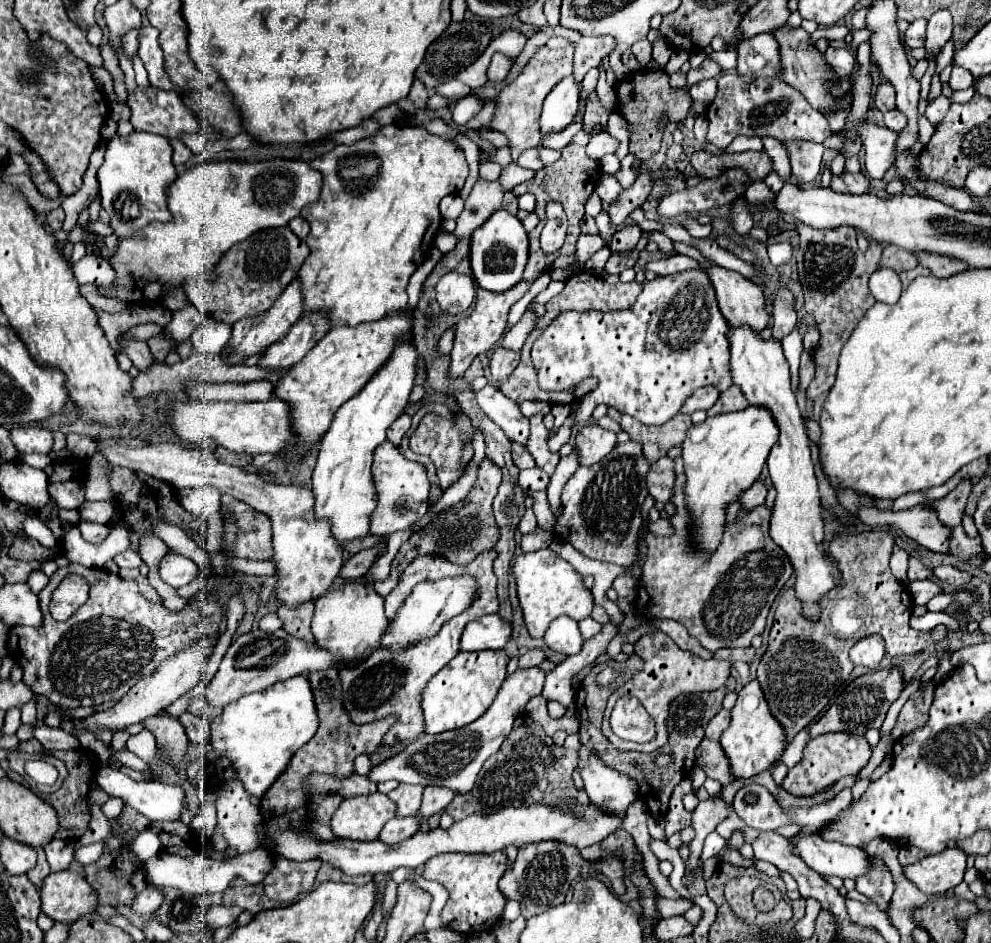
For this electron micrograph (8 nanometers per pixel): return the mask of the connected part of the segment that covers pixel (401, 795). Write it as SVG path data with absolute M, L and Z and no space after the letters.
M399 784L387 796L397 804L397 816L415 816L421 804L421 784Z

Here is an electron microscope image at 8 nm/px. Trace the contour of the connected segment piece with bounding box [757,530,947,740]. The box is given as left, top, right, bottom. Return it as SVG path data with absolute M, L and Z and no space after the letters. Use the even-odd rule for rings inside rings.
M879 530L835 534L827 552L833 556L843 584L821 598L819 620L803 616L803 604L797 600L795 588L785 590L781 596L769 632L767 652L757 668L757 680L773 716L783 724L789 740L793 740L799 730L807 728L809 722L835 700L837 688L841 688L853 670L849 648L863 636L883 636L891 660L913 656L947 640L947 628L943 624L931 632L917 632L909 626L913 601L908 588L897 582L889 570L893 546L893 536Z

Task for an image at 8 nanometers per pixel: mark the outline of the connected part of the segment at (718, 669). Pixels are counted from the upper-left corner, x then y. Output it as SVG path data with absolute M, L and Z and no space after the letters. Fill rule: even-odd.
M655 630L649 632L645 636L641 636L635 642L635 654L639 654L645 660L645 666L639 674L635 674L633 678L629 678L615 694L611 694L609 702L607 702L607 710L605 710L605 718L603 718L603 734L609 738L609 742L619 748L619 750L639 750L639 752L655 752L659 750L665 742L667 742L667 728L665 728L665 720L669 716L669 702L679 696L681 692L705 692L705 690L717 690L721 688L729 674L731 674L731 662L729 660L701 660L701 656L693 654L693 652L685 652L681 648L677 648L677 644L673 640L669 640L669 636L665 636L665 632ZM621 696L635 696L643 708L649 712L649 716L655 720L657 726L657 736L651 742L645 744L633 744L633 742L621 742L619 736L615 736L611 732L609 726L609 716L611 710L615 706L615 700L619 700Z

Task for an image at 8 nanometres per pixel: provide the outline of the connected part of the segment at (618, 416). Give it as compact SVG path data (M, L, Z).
M609 408L609 418L619 422L621 428L631 436L631 440L643 444L643 452L649 462L657 462L659 458L667 456L669 448L685 440L685 434L691 426L691 416L685 414L677 414L677 424L663 424L663 426L641 424L639 420L633 420L633 416L617 412L615 408Z

